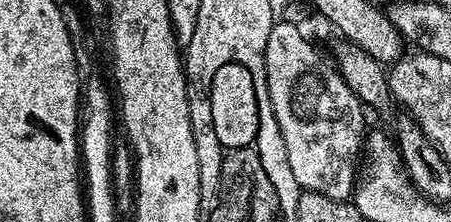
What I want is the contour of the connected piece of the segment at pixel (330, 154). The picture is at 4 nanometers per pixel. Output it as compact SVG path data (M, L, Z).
M274 22L265 50L265 76L273 112L283 133L283 145L287 149L291 173L295 173L295 181L302 191L314 191L323 197L345 201L355 191L355 180L358 178L357 154L361 151L366 112L361 100L345 84L340 70L330 67L321 60L320 53L309 44L308 37L295 24Z

